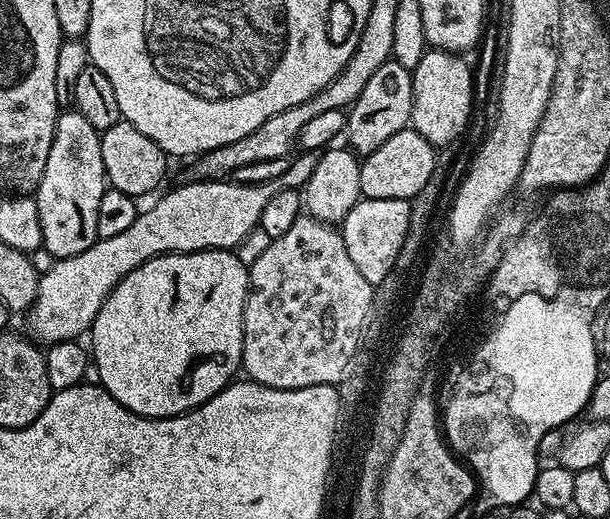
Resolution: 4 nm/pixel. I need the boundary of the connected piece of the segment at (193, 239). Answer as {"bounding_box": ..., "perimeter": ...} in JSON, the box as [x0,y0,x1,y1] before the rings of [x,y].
{"bounding_box":[27,179,278,345],"perimeter":[[[202,179],[187,181],[181,187],[168,191],[153,207],[139,212],[134,225],[129,225],[122,233],[109,239],[97,239],[88,249],[69,259],[57,259],[56,264],[40,276],[38,293],[27,312],[28,327],[31,338],[44,345],[66,343],[79,340],[80,334],[91,328],[92,322],[98,317],[98,309],[110,297],[110,293],[138,265],[150,261],[159,255],[185,255],[195,251],[227,251],[236,246],[253,230],[259,228],[262,209],[266,209],[266,201],[274,197],[278,190],[275,182],[271,183],[238,183],[223,179]]]}

